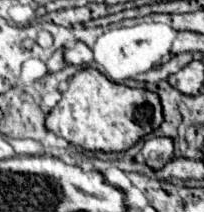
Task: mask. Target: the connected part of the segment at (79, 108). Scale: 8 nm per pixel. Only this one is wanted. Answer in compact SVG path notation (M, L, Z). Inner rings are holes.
M85 67L71 81L55 109L47 115L47 129L87 151L125 151L161 125L161 103L147 89L111 83L93 67Z

